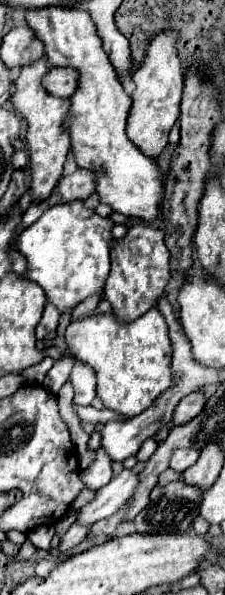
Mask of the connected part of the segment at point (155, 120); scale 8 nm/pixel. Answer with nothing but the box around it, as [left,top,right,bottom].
[128,29,184,157]

